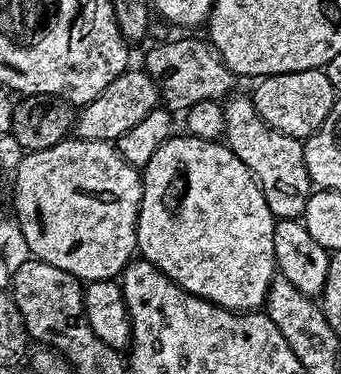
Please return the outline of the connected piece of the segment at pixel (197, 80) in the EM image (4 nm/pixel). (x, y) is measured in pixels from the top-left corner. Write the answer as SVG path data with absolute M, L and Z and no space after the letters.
M203 37L200 38L176 38L173 42L160 42L144 54L142 69L156 81L163 105L169 111L183 112L202 100L215 102L233 93L232 71L224 67L211 45Z

